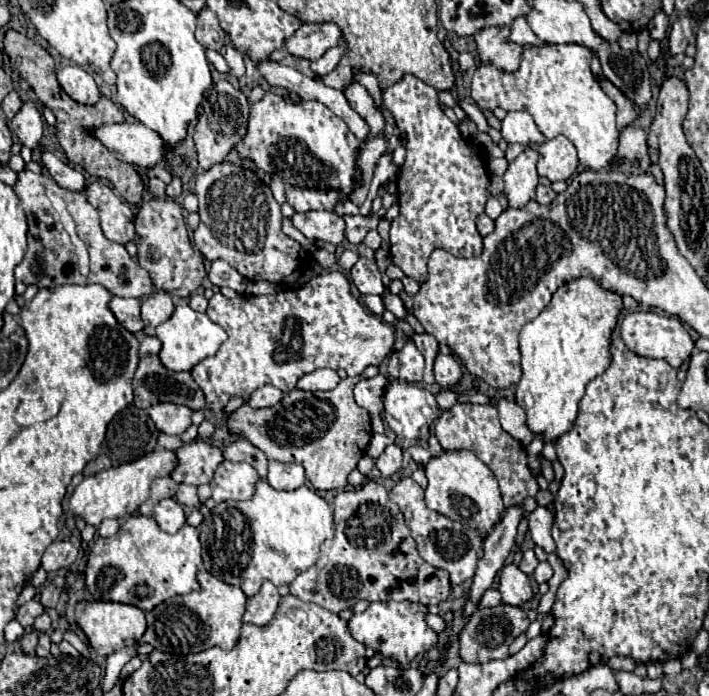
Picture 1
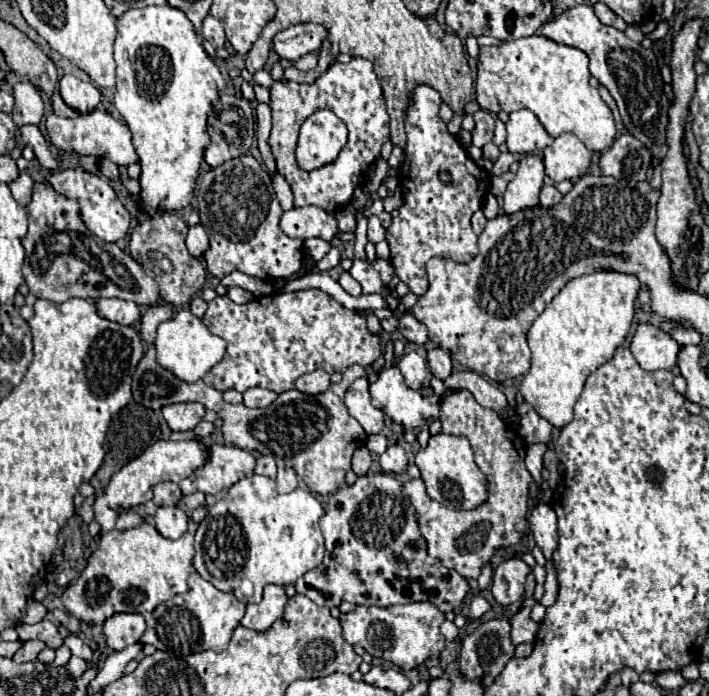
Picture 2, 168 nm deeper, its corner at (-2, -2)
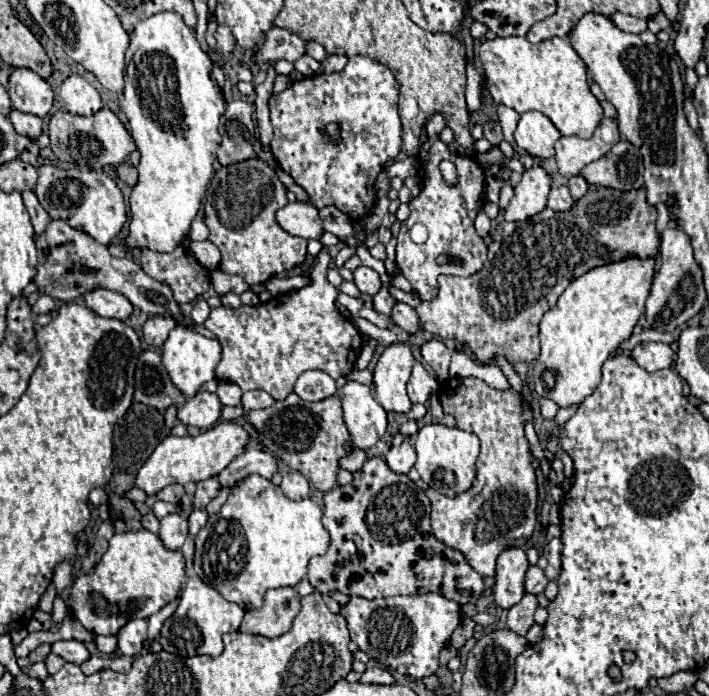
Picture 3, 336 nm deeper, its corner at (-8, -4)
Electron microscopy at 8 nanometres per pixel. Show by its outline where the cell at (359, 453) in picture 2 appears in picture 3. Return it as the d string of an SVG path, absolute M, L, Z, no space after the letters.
M351 450L345 458L341 458L341 468L349 470L349 472L357 472L367 460L367 452L365 450Z

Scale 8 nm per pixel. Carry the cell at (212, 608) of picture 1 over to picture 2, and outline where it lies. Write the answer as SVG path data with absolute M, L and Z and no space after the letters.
M197 572L189 576L189 590L185 594L173 596L169 602L163 602L153 610L153 622L141 636L143 644L153 644L157 650L171 652L177 656L189 656L193 652L213 650L223 652L231 640L233 630L239 626L245 614L245 604L239 602L233 594L217 590L211 582L203 580Z

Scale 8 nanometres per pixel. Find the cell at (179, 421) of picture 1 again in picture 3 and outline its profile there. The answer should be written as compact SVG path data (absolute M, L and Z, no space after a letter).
M211 392L195 394L177 410L177 418L183 426L197 426L201 430L211 428L219 420L219 416L221 416L221 402L217 394Z

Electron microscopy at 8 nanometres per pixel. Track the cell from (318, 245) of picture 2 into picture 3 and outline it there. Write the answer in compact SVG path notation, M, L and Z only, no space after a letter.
M325 247L316 257L315 268L313 268L313 282L297 292L287 292L271 298L265 304L259 304L255 308L251 306L241 306L239 310L226 308L223 305L213 308L204 326L214 332L223 344L223 358L221 358L215 370L217 380L227 380L235 382L241 390L265 390L269 392L275 400L283 400L293 392L295 380L307 372L307 370L323 370L331 378L347 376L357 362L357 356L363 346L363 336L355 328L353 322L349 322L341 312L337 310L337 288L331 286L327 279L327 271L331 258Z

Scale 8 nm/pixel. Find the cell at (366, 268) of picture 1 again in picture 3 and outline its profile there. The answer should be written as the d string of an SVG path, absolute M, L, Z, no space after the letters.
M359 266L353 274L355 274L355 286L361 292L365 292L369 296L375 296L381 290L381 280L379 280L379 274L375 270Z

